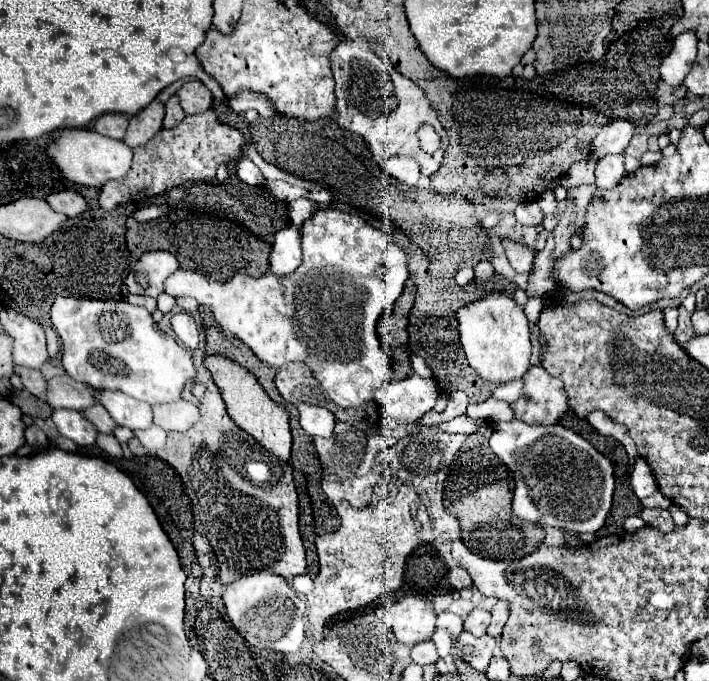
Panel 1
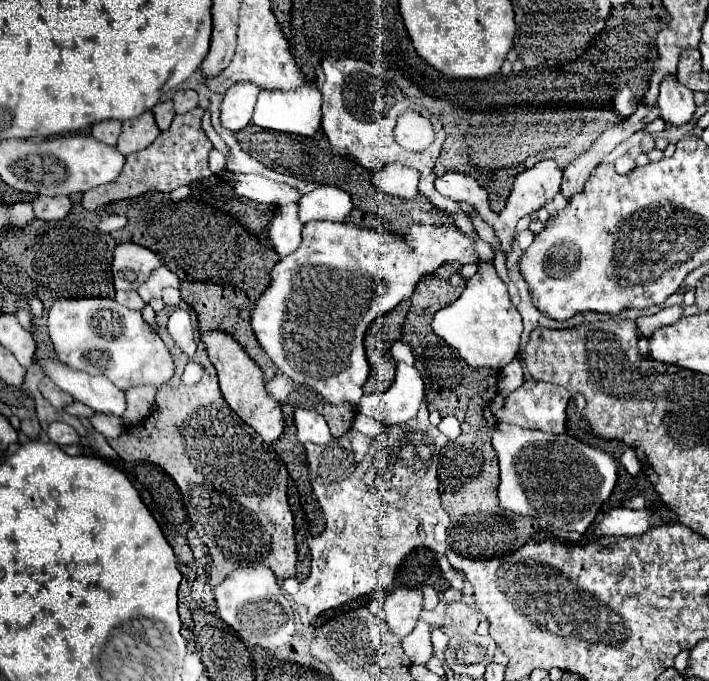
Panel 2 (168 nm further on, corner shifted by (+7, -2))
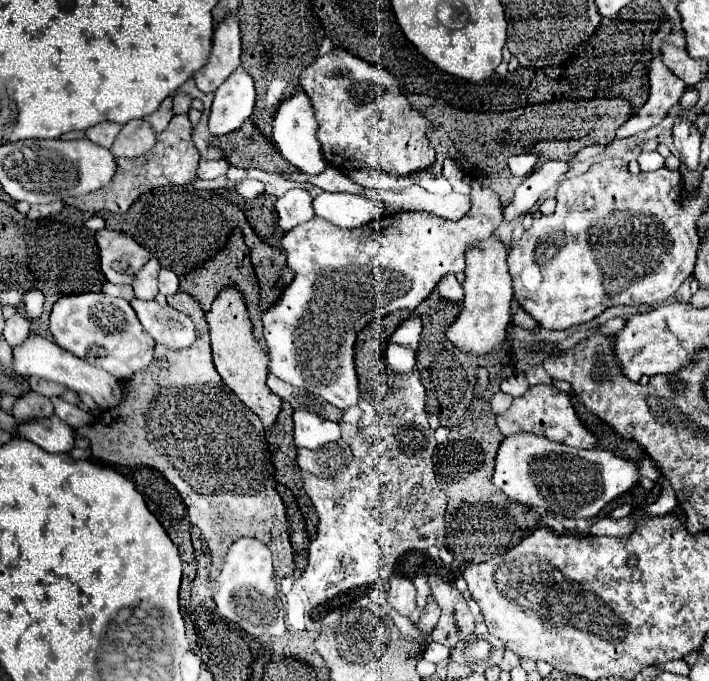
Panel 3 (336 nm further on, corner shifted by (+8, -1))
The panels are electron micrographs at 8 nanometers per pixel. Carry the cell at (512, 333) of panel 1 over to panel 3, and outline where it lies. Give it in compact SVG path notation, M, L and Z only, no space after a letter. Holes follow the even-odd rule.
M488 237L486 241L476 243L466 251L466 281L464 281L464 301L458 317L446 329L446 337L454 343L454 347L482 357L492 351L498 351L506 345L508 325L512 323L510 301L512 301L512 277L508 273L506 249L496 237Z

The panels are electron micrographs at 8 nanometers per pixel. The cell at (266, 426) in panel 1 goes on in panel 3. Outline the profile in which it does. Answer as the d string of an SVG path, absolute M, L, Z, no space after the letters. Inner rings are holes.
M224 289L216 301L212 303L212 309L206 313L206 321L210 327L210 339L212 339L212 355L216 371L220 373L226 387L230 387L236 397L252 409L262 421L262 425L268 429L274 425L278 413L280 413L280 397L276 397L268 385L268 357L256 343L252 335L252 325L248 319L248 311L244 307L244 299L236 289Z

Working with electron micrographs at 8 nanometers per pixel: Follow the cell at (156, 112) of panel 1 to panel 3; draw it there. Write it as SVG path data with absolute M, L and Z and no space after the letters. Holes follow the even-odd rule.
M134 119L126 123L112 145L116 157L138 157L150 151L156 143L156 131L150 129L146 119Z

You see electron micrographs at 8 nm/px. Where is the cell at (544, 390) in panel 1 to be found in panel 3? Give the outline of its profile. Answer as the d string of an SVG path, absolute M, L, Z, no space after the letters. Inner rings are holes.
M552 383L550 385L532 385L524 395L514 397L512 405L502 415L496 417L496 423L498 423L498 429L502 431L502 435L530 431L536 435L544 435L552 441L566 443L570 447L592 449L596 445L596 437L590 431L586 431L586 427L578 419L568 393L564 393L562 389L558 389Z

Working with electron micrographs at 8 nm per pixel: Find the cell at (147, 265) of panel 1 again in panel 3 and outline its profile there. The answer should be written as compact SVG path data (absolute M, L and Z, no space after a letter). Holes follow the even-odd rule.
M102 229L96 233L96 241L100 247L100 269L110 283L132 285L136 273L150 259L150 251L126 233Z

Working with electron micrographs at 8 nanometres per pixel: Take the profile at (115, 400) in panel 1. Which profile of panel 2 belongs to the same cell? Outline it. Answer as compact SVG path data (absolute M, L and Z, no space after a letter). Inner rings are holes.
M33 360L41 368L45 376L49 376L61 390L71 394L75 400L87 404L95 412L101 414L113 414L113 416L123 416L127 402L125 402L125 392L117 388L109 378L105 376L91 376L83 370L73 370L63 362L57 360Z

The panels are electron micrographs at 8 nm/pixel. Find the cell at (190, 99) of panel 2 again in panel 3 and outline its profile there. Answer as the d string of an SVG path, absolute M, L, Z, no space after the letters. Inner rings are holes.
M178 91L174 95L174 113L188 113L190 111L190 103L192 103L192 97Z

